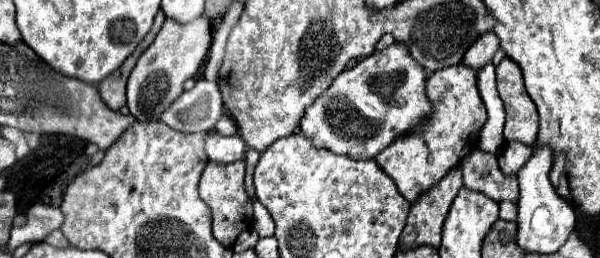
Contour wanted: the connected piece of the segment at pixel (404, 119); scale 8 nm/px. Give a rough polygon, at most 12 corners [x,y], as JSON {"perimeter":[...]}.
{"perimeter":[[407,45],[373,53],[305,109],[319,149],[375,159],[431,115]]}

